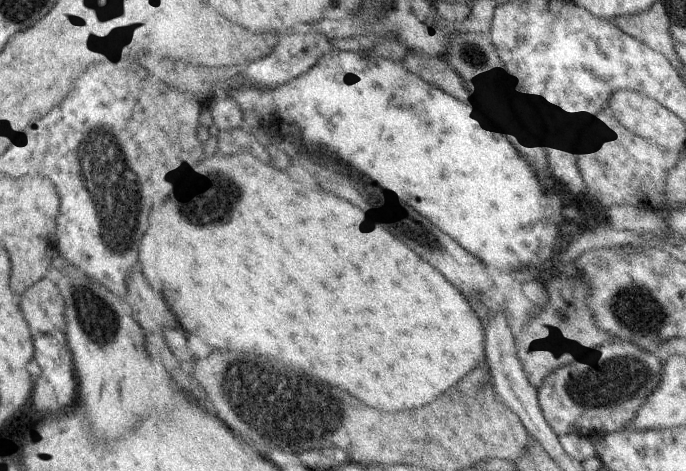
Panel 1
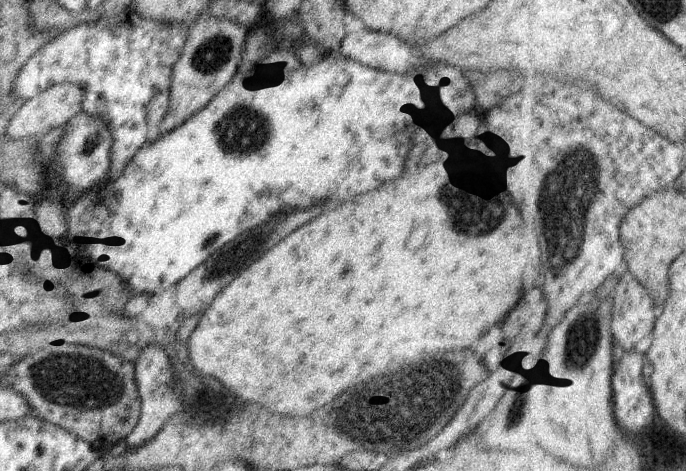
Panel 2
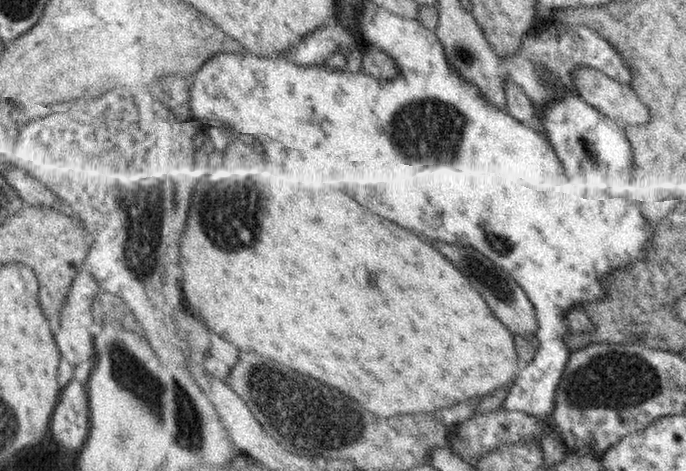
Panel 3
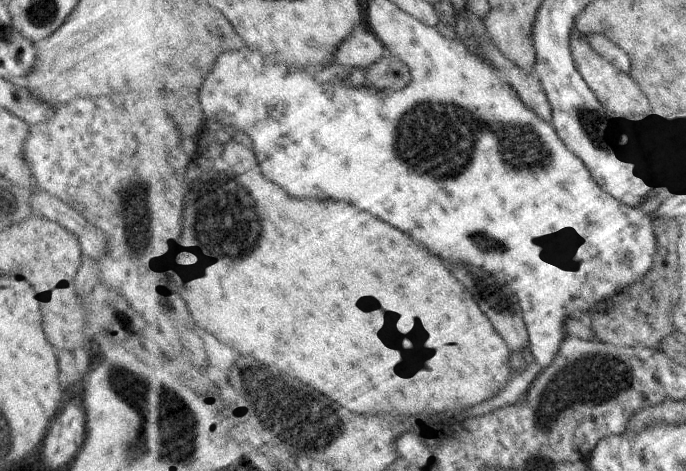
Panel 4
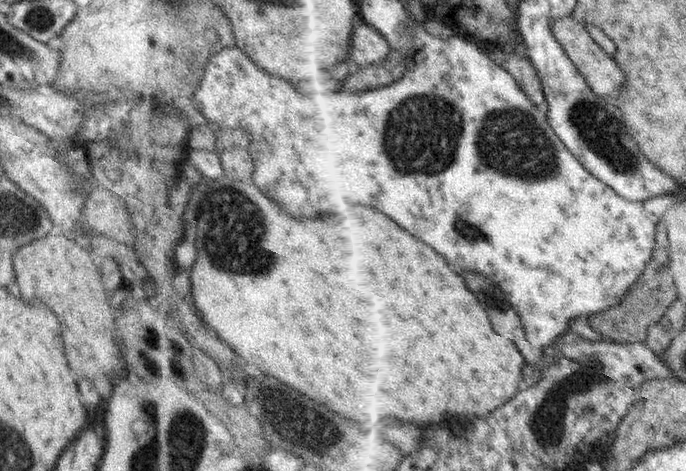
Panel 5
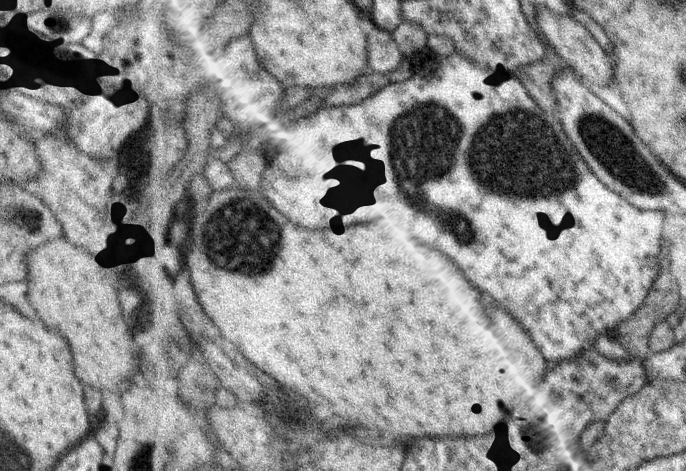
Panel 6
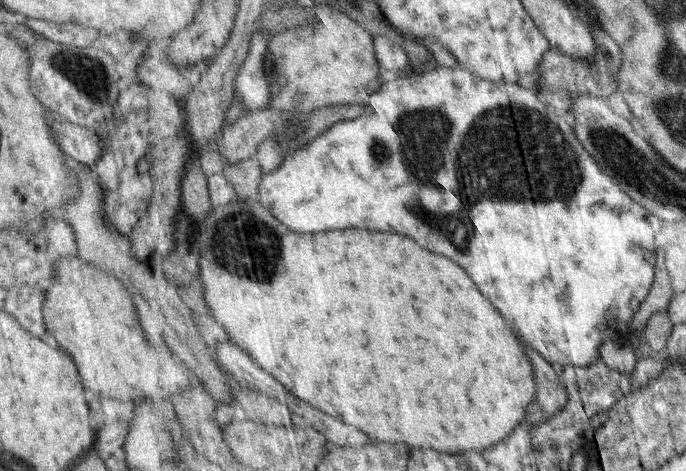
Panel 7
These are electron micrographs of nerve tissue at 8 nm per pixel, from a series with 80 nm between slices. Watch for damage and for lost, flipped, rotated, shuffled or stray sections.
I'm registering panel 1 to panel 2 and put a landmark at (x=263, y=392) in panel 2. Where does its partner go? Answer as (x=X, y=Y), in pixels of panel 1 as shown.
(x=422, y=392)

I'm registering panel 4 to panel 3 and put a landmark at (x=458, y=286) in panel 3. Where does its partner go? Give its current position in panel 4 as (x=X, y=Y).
(x=444, y=284)

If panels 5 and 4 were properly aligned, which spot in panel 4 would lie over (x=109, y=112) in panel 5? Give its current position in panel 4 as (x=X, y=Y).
(x=117, y=110)

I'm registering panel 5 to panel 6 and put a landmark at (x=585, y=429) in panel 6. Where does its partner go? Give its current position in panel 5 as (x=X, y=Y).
(x=597, y=430)

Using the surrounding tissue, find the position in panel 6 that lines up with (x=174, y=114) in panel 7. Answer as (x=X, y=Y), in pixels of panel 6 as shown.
(x=173, y=111)

